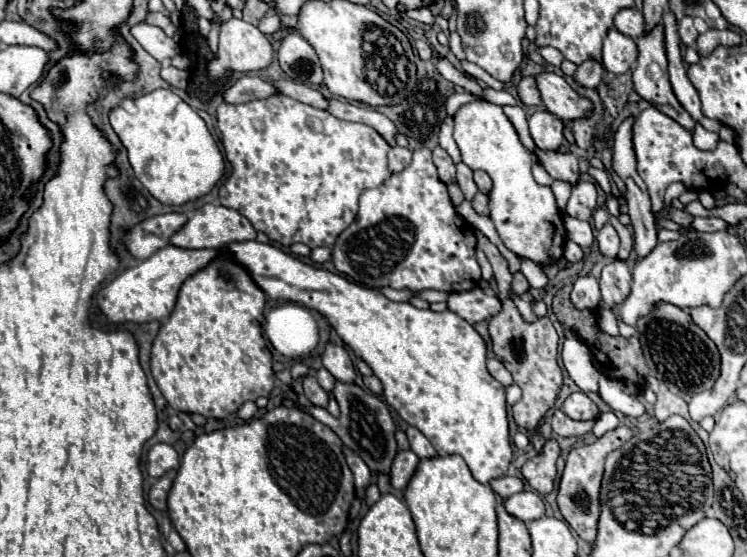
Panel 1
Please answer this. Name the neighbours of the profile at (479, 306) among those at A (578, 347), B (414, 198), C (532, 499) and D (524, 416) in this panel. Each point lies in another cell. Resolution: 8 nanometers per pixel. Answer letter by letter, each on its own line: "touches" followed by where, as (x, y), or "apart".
A: apart
B: touches (463, 291)
C: apart
D: touches (500, 306)

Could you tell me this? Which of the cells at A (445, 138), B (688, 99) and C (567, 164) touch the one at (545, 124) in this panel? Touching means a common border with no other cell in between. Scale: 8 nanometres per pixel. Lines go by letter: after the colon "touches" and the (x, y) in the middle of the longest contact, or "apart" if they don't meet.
A: apart
B: apart
C: touches (546, 149)

